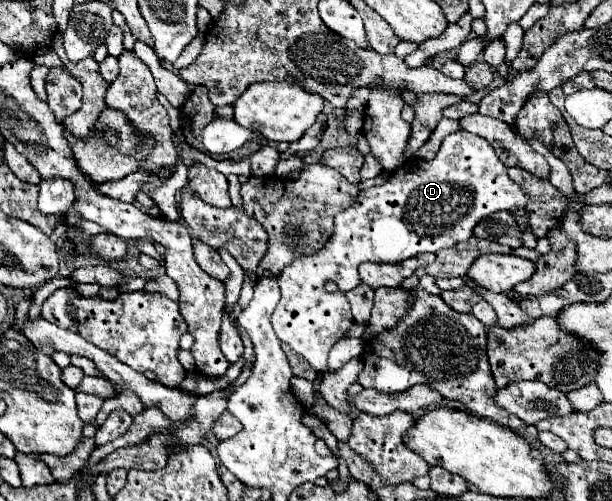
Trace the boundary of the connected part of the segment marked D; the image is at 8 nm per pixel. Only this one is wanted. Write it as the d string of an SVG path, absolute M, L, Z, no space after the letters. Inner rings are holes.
M466 130L452 132L450 136L444 138L438 154L432 160L410 158L400 168L396 168L382 186L362 190L356 196L354 204L336 216L334 236L328 240L326 246L314 256L304 256L294 260L290 266L286 266L280 272L278 284L282 290L282 298L272 314L272 326L276 336L282 342L286 342L292 350L296 350L300 356L304 356L314 370L318 372L326 370L330 348L344 336L344 332L354 322L344 292L360 284L358 266L362 262L402 262L420 252L438 252L442 248L450 248L456 242L472 238L474 226L482 222L486 216L492 216L494 212L500 210L514 210L514 208L526 210L528 200L530 200L528 192L524 188L518 188L518 184L510 180L508 168L498 160L488 140L474 136ZM328 280L336 282L340 292L328 294L324 290L324 282Z

